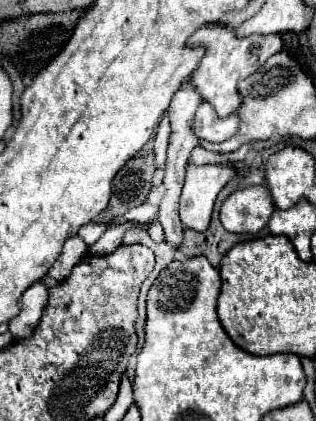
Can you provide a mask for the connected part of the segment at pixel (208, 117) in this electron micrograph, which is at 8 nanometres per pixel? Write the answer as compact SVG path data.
M205 103L199 105L193 121L193 129L197 137L209 143L227 141L229 137L233 137L233 133L237 133L237 125L239 125L237 113L229 117L217 117L217 113L213 113L213 107Z

